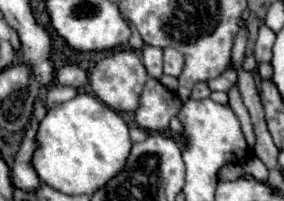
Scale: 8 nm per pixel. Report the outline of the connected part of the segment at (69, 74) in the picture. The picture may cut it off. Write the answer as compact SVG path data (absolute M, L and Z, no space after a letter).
M66 65L66 67L58 69L56 81L62 83L62 85L70 85L70 87L80 89L80 87L84 87L88 83L88 75L76 65Z

